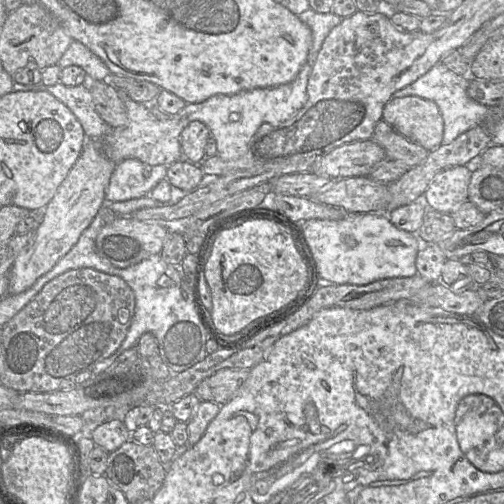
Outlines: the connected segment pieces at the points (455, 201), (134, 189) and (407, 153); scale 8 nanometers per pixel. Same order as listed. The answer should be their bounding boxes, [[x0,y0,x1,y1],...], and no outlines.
[[422,166,471,214],[105,158,168,202],[371,120,429,168]]

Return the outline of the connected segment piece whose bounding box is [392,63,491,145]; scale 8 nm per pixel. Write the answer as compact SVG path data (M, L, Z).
M438 63L414 83L395 92L392 99L416 96L434 102L444 123L442 144L447 145L464 132L482 124L489 117L491 109L472 100L467 94L468 86L468 77L459 76L444 64Z

